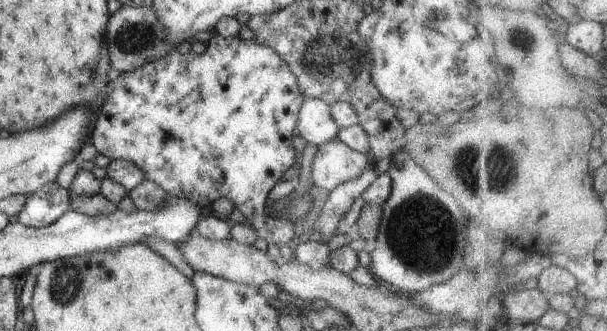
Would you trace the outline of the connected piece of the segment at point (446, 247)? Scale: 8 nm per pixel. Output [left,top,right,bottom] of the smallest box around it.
[370,150,470,296]

